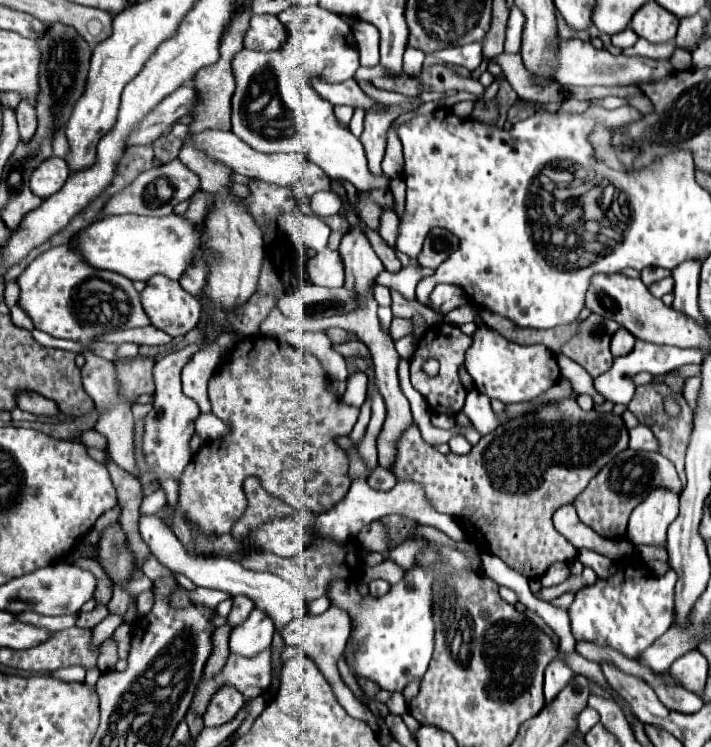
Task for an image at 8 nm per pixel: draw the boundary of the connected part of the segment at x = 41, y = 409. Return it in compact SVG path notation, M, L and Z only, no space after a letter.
M20 393L18 395L18 407L22 411L34 413L34 415L46 415L46 417L56 417L60 415L58 405L38 393Z

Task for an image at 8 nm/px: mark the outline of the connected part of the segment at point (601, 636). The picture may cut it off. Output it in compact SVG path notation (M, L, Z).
M636 555L616 561L614 575L598 579L594 585L588 585L576 593L574 603L568 609L574 639L602 643L602 647L614 647L630 659L638 657L640 651L650 647L660 635L670 629L674 585L676 573L666 573L666 577L650 577L648 567L644 563L638 563Z

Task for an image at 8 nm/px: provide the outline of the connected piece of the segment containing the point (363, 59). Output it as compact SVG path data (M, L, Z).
M356 19L352 23L352 31L358 43L358 51L360 51L360 63L364 67L374 67L378 63L378 41L380 41L380 33L378 29L362 19Z

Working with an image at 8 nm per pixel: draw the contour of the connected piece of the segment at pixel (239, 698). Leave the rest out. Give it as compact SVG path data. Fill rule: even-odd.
M222 687L214 699L210 699L206 715L204 715L204 725L206 727L218 727L224 725L226 721L234 719L238 709L244 705L244 695L240 691L234 691L234 687Z

